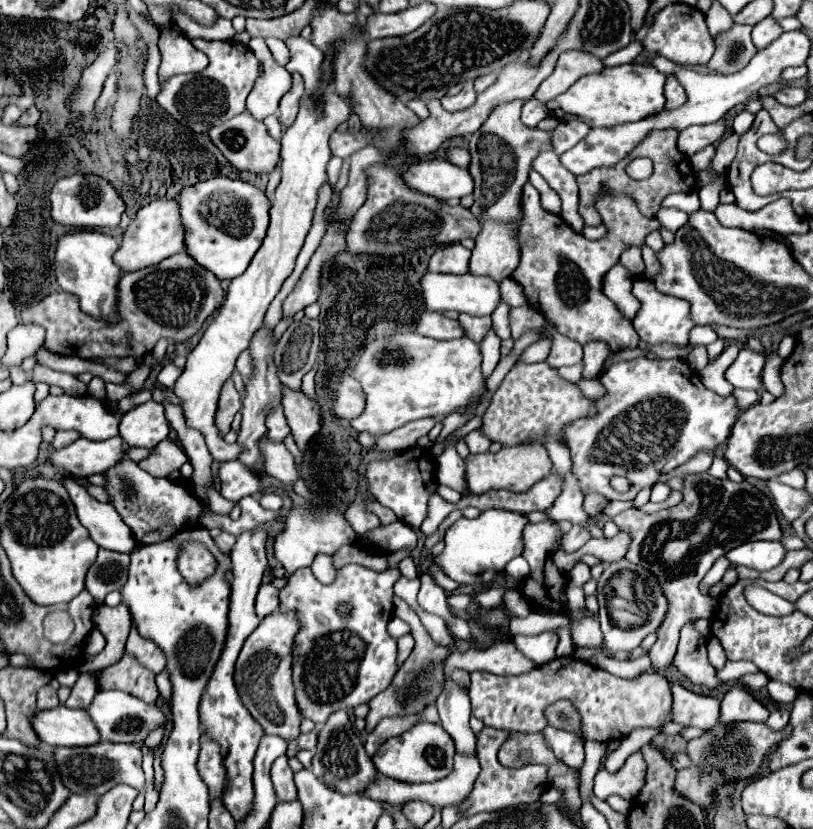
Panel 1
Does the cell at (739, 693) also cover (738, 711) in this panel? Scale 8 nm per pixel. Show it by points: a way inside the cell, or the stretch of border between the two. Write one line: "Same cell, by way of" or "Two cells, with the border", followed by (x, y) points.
Same cell, by way of (736, 702)

